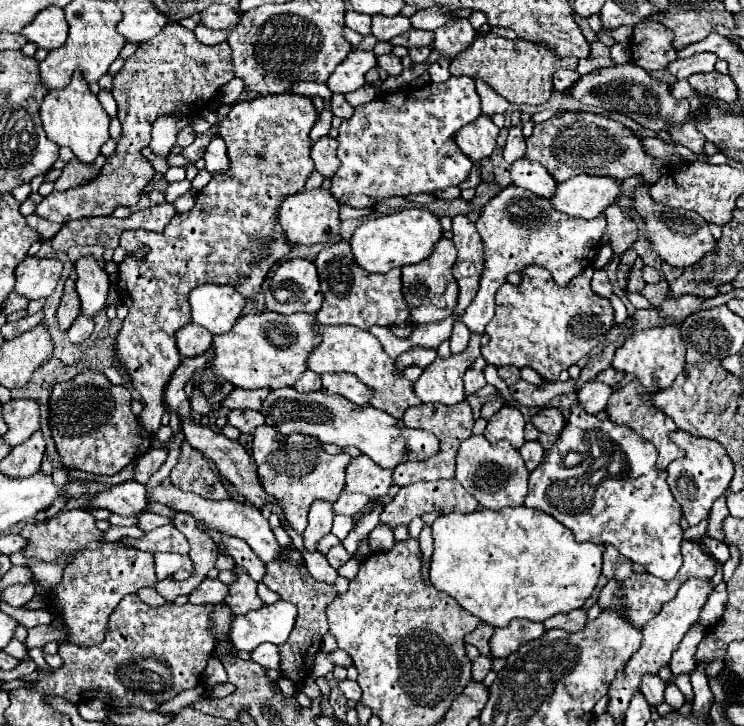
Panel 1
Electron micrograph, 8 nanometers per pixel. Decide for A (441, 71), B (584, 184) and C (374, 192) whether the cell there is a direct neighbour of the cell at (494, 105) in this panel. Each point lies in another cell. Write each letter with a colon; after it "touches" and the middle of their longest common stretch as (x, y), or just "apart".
A: apart
B: apart
C: touches (478, 95)

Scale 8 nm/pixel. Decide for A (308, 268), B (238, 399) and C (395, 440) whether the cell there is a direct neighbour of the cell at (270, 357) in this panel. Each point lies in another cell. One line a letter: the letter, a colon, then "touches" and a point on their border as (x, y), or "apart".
A: touches (290, 314)
B: touches (253, 388)
C: touches (282, 386)

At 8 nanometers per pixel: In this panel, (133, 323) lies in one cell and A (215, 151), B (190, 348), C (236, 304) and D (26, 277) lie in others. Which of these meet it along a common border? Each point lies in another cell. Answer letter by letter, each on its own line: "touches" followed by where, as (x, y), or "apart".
A: touches (227, 156)
B: touches (175, 339)
C: touches (215, 284)
D: apart

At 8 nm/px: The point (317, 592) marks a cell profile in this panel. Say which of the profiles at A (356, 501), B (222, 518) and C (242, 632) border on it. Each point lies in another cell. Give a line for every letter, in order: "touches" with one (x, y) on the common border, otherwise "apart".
A: apart
B: touches (279, 558)
C: touches (294, 620)

